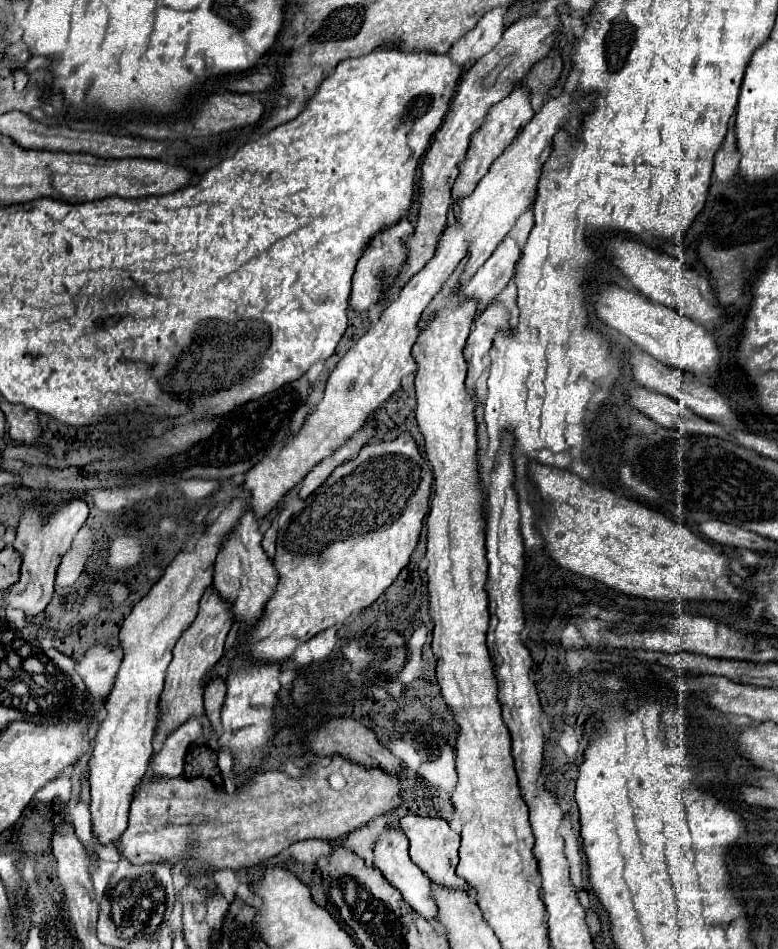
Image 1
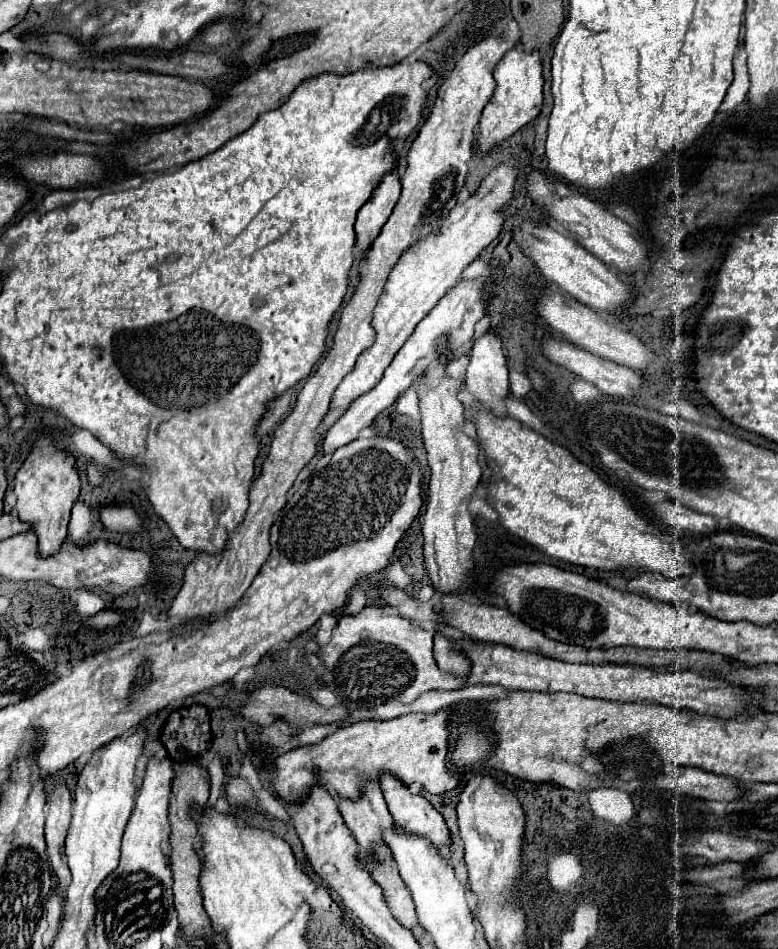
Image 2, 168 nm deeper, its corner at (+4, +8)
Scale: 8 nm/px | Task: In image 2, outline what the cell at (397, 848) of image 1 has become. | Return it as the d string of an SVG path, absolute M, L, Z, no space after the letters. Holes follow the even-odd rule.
M374 782L364 784L364 794L358 802L338 798L338 810L344 818L344 824L350 828L352 836L358 842L360 856L372 864L380 864L380 846L386 846L382 834L392 830L394 820L386 808L382 790Z

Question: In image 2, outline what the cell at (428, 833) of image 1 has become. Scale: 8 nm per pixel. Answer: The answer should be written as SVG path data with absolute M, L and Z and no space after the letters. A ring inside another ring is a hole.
M384 774L380 780L394 822L408 834L428 838L438 850L450 846L450 830L442 814L420 794L412 794L398 778Z

